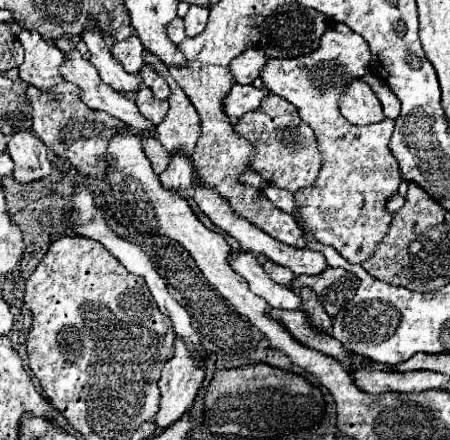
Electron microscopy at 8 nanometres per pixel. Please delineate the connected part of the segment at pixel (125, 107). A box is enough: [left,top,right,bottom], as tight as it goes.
[61,50,153,132]

